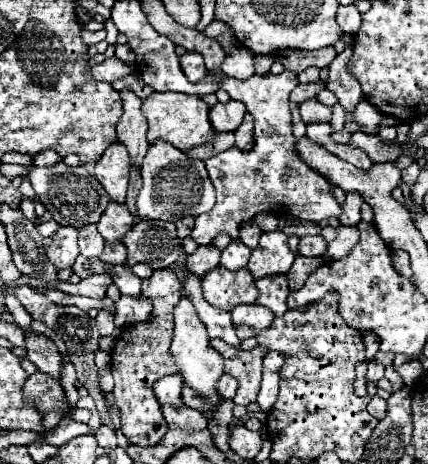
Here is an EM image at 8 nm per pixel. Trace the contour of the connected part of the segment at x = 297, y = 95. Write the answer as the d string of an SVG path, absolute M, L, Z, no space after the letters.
M317 80L315 84L299 84L293 92L291 92L291 98L289 98L289 106L291 106L291 114L293 114L293 124L295 124L295 106L299 106L301 102L305 100L311 100L315 98L315 94L325 88L325 82L323 80Z

